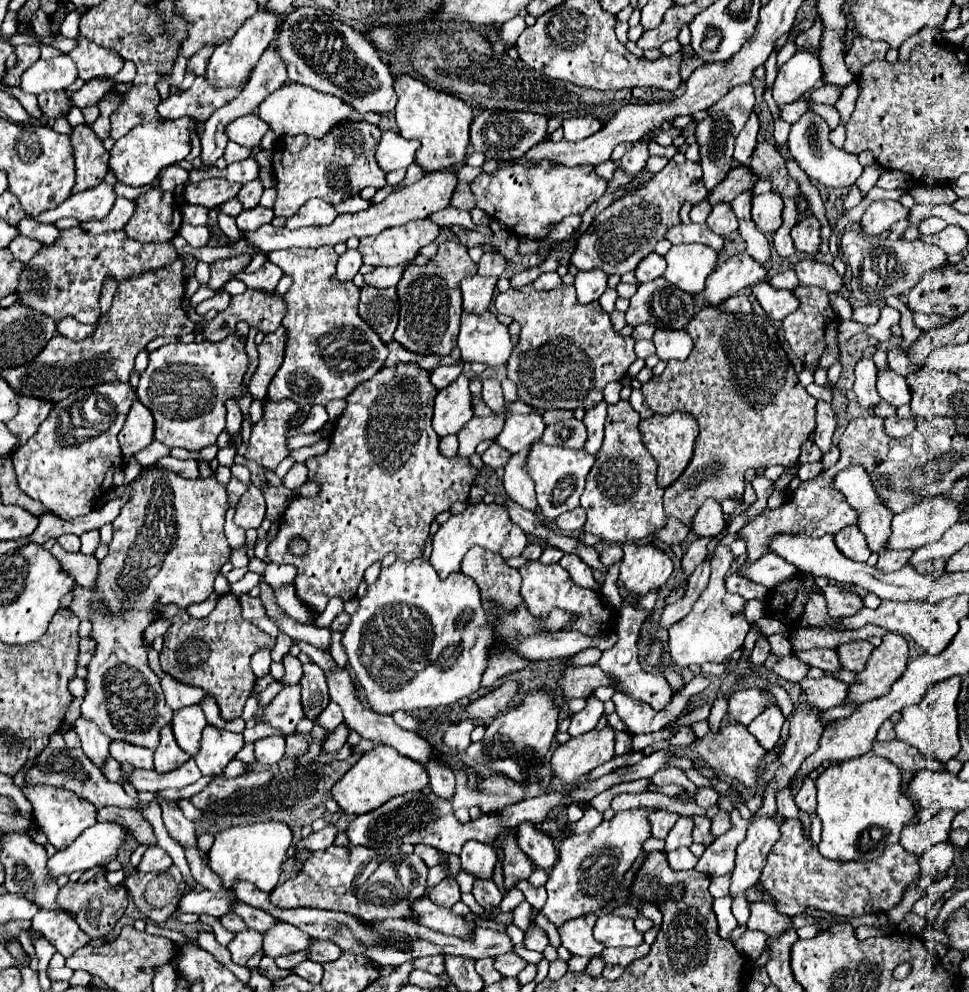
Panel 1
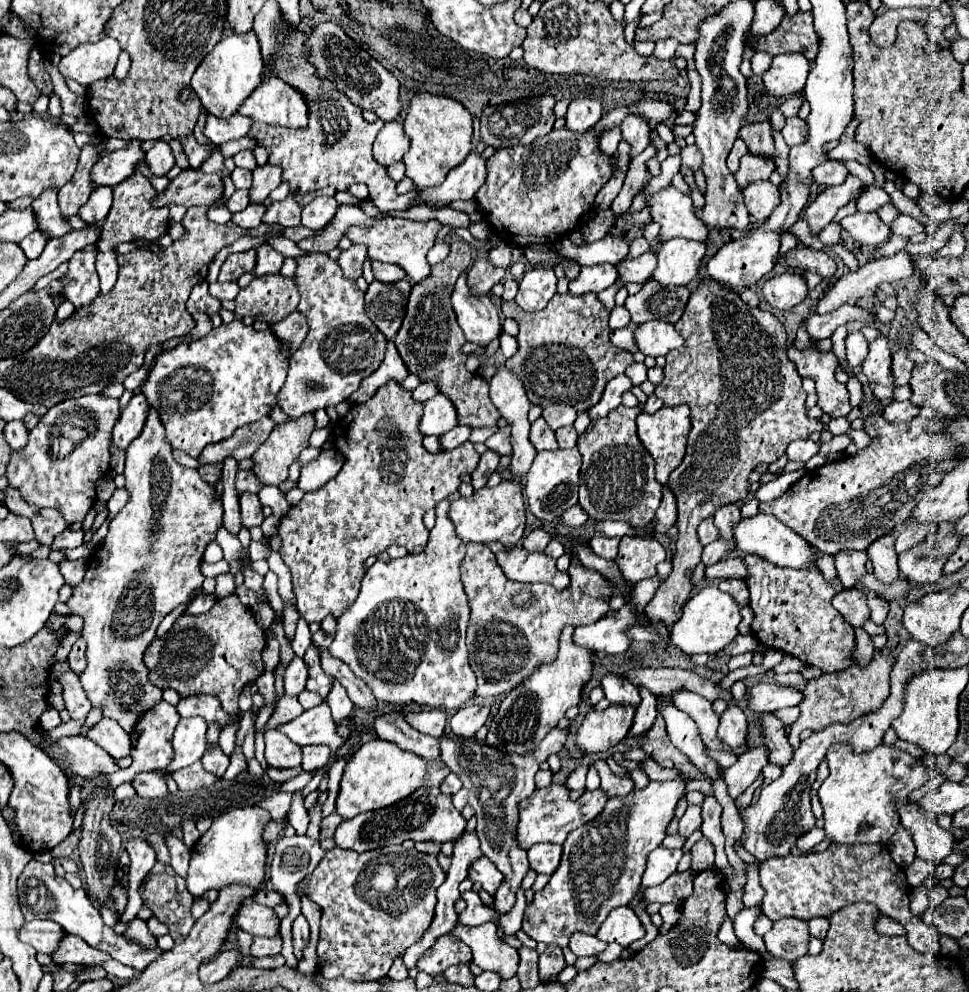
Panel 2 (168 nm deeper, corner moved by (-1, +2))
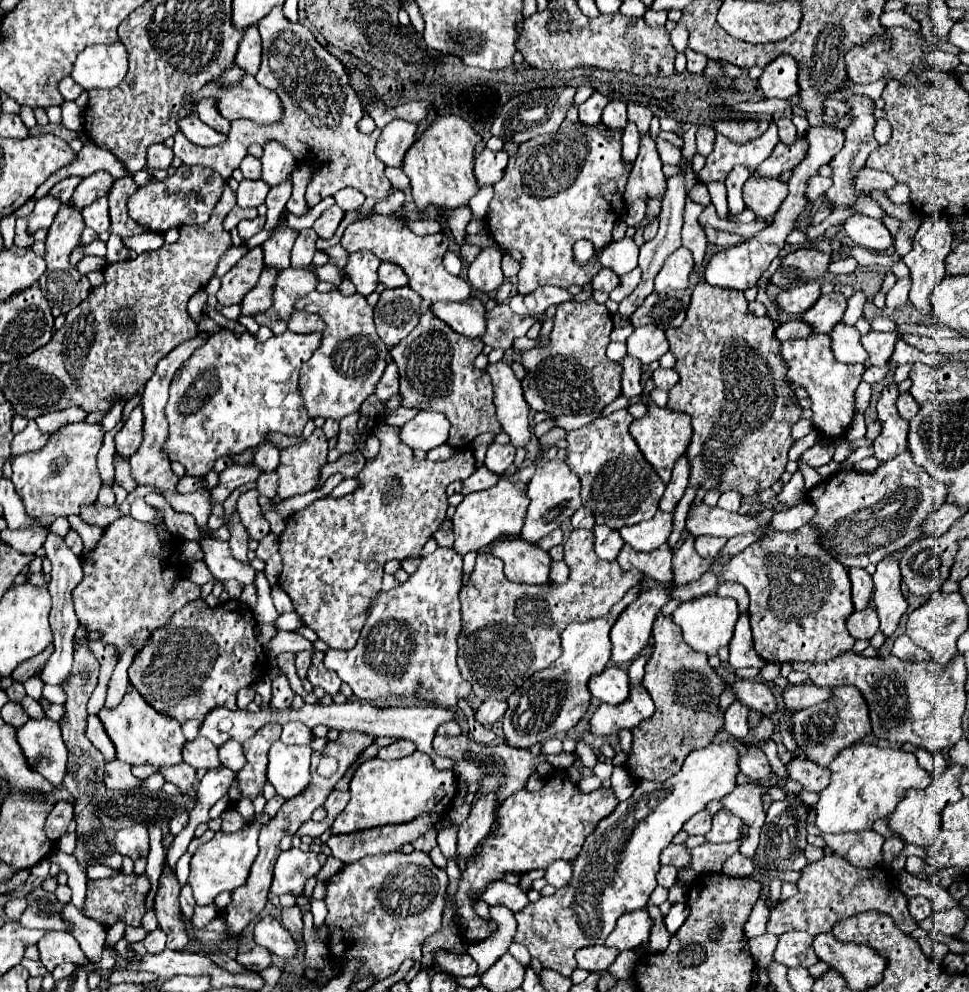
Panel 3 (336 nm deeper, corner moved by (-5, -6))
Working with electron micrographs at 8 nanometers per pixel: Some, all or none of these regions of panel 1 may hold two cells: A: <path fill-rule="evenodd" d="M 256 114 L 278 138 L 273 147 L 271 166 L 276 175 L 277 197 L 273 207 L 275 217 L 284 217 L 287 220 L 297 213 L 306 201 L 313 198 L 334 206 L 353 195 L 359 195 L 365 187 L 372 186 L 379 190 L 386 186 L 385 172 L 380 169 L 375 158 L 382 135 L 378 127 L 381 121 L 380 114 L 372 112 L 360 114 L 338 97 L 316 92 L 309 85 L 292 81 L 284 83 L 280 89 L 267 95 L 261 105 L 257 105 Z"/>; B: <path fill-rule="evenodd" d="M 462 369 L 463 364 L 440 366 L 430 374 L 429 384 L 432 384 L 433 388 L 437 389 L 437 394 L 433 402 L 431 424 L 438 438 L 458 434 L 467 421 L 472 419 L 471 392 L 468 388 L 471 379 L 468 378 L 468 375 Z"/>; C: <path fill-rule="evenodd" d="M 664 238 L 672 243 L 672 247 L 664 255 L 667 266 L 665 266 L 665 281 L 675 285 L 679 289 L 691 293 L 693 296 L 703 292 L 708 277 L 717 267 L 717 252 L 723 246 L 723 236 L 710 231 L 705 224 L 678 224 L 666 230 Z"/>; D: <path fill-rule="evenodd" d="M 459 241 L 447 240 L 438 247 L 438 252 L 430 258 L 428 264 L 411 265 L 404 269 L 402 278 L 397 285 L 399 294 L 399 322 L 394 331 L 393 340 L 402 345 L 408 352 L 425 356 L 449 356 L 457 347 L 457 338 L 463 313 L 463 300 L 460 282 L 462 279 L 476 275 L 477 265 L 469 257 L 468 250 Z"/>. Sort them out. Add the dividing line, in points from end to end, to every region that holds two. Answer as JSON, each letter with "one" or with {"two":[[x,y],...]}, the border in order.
{"A":{"two":[[377,126],[366,120],[341,120],[319,137],[300,133],[284,135],[278,138]]},"B":{"two":[[462,371],[446,387],[441,388],[437,392]]},"C":{"two":[[672,244],[699,242],[713,248],[716,252]]},"D":"one"}

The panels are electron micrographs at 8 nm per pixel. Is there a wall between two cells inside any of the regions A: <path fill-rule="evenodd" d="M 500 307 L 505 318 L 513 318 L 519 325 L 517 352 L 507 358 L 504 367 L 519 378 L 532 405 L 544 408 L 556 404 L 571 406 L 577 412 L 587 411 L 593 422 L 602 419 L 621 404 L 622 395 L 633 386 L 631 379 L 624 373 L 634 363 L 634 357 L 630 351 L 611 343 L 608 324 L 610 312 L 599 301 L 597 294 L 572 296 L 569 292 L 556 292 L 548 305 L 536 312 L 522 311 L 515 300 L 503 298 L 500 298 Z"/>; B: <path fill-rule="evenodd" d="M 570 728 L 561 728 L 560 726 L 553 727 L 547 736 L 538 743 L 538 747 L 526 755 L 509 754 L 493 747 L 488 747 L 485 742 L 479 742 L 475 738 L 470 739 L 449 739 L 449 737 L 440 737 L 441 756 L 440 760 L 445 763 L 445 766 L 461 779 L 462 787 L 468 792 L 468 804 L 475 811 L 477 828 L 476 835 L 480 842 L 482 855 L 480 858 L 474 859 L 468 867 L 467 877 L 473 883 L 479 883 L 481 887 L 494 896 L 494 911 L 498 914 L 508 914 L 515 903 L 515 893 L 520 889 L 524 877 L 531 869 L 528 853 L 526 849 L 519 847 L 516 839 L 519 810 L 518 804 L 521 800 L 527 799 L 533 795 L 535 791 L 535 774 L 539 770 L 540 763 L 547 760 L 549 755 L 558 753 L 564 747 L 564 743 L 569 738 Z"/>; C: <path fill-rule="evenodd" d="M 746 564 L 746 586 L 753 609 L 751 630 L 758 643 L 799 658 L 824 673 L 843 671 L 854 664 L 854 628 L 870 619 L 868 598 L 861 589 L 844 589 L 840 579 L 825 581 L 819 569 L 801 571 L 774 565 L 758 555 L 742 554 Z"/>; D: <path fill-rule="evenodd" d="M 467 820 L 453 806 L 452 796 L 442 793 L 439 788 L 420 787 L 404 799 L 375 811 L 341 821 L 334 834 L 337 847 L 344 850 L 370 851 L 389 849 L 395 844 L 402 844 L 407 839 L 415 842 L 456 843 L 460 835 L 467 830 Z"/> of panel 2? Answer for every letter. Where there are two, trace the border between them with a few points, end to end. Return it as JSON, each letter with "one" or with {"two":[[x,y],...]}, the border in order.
{"A":{"two":[[623,374],[617,374],[612,378],[604,386],[600,398],[586,410]]},"B":{"two":[[482,855],[502,874],[502,880],[496,888],[494,896]]},"C":{"two":[[843,588],[830,601],[830,604],[853,628]]},"D":"one"}

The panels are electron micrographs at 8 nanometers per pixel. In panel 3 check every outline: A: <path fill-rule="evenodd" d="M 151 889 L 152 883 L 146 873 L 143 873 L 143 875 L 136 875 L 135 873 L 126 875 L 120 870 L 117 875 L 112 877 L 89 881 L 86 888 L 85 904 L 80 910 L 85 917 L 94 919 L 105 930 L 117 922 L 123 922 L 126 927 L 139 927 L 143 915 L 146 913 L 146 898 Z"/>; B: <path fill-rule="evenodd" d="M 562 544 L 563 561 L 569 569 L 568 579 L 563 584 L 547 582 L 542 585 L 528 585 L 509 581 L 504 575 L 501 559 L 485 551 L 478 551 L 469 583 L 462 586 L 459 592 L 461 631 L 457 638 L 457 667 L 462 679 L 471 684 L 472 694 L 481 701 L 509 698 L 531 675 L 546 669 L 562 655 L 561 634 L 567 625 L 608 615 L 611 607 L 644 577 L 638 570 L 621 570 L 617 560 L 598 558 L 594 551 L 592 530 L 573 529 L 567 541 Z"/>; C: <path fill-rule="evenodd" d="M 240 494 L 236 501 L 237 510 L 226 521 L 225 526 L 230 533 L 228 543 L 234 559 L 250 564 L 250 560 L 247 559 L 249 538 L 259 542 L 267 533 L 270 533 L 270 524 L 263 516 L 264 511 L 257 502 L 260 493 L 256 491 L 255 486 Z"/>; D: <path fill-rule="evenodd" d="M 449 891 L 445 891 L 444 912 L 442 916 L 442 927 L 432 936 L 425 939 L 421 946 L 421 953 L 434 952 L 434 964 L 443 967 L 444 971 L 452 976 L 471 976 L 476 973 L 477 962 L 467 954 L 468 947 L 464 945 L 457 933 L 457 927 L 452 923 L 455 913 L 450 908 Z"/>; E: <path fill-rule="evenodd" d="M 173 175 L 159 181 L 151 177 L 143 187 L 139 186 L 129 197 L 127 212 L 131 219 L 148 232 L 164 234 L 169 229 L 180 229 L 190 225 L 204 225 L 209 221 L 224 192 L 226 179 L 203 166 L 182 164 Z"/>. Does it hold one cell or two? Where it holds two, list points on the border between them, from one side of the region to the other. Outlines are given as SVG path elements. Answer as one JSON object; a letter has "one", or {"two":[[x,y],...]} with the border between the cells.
{"A":"one","B":"one","C":{"two":[[235,512],[238,514],[242,526],[250,537]]},"D":{"two":[[433,951],[440,947],[456,954],[466,954]]},"E":"one"}

